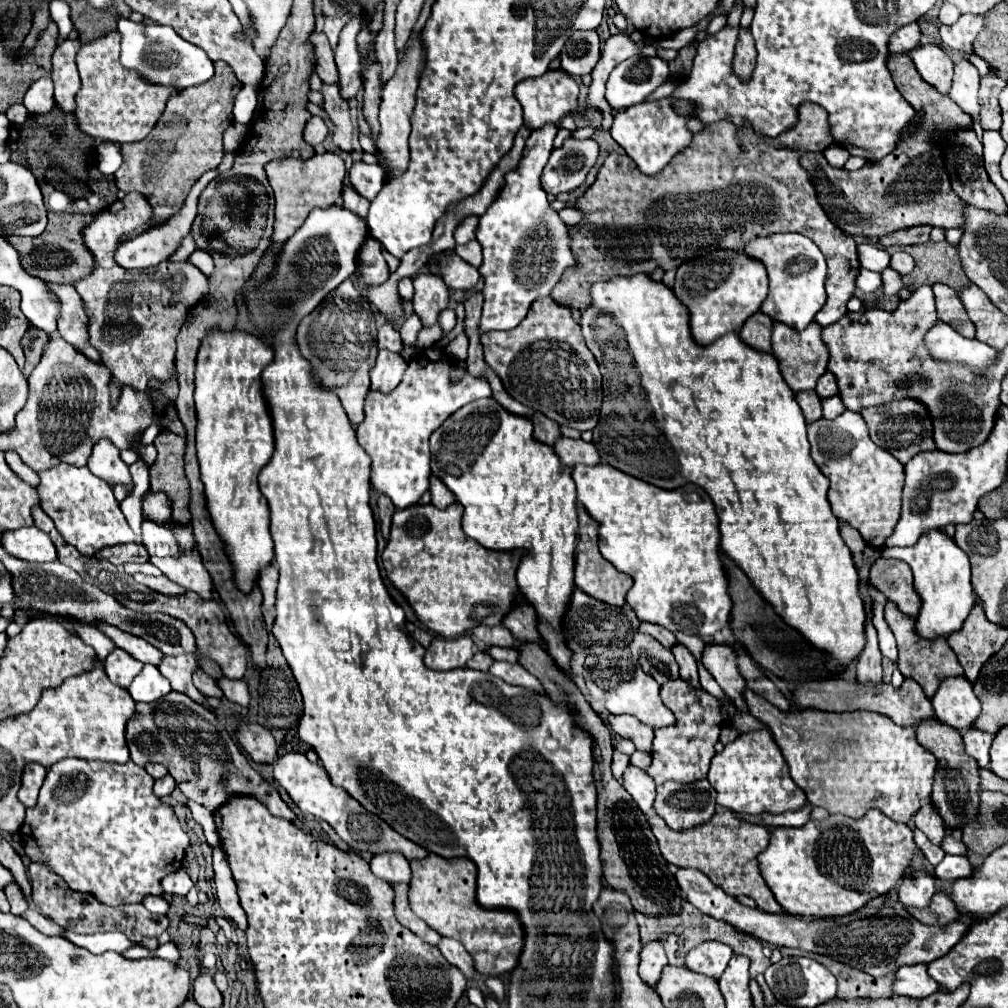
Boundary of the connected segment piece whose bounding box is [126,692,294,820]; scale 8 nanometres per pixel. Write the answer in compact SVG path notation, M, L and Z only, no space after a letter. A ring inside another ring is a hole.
M170 692L162 700L136 704L136 714L128 722L126 740L130 758L144 766L148 762L160 762L168 768L170 776L180 786L182 794L208 810L216 812L232 796L252 796L266 804L270 812L286 820L294 820L294 812L282 802L274 786L270 786L256 770L250 768L248 760L240 752L230 732L218 722L218 718L200 704L194 704L188 696Z

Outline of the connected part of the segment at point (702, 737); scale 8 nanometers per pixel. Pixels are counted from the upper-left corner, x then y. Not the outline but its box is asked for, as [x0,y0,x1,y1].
[646,678,724,784]

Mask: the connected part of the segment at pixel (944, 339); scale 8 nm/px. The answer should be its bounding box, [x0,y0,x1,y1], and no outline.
[926,322,996,368]

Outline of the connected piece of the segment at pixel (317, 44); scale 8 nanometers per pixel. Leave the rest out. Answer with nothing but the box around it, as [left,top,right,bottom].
[310,32,338,84]

